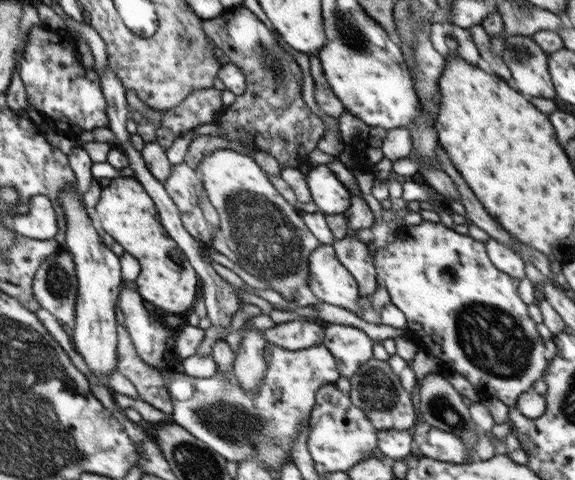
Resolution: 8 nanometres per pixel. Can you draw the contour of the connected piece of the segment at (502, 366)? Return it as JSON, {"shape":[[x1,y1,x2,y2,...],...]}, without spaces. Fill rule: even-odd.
{"shape":[[421,221,419,225,414,227,403,226,395,232,396,239,393,243,389,243,387,247,383,247,376,251,375,267,377,277,382,281,383,286,387,289,391,297,392,305,397,306,406,317,406,329,411,331,410,339,413,339,414,345,421,347,429,353,433,353,436,358,443,361,457,373,460,373,470,381,472,385,482,393,483,396,496,397,508,407,515,406,518,397,522,393,533,391,533,383,537,379,543,379,544,373,548,367,547,359,545,359,545,341,537,332,536,323,531,319,527,312,527,304,520,299,518,287,520,281,507,276,507,274,499,272,495,266,491,264,486,253,485,245,482,242,476,241,469,235,457,233,454,229,449,229,440,223,431,223,431,221]]}

